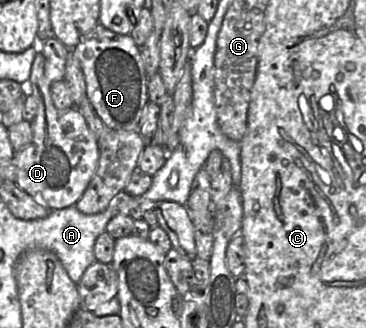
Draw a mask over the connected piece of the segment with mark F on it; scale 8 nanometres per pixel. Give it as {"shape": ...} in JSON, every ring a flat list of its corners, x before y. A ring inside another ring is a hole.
{"shape":[[98,24,71,51,80,62,87,98,105,127,112,130,138,131,145,106,149,102,148,77,140,47,132,37,129,34,114,33]]}

